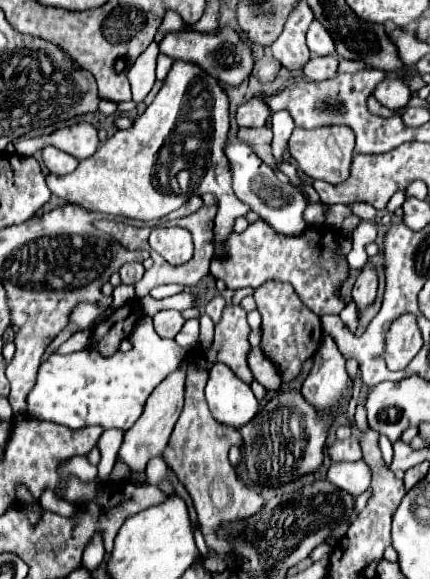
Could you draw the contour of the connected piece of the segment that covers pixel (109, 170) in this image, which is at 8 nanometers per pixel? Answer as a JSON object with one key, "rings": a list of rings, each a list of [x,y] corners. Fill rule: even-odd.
{"rings":[[[178,59],[170,69],[164,87],[156,95],[154,103],[146,109],[144,115],[134,121],[130,129],[118,131],[110,139],[106,139],[106,143],[98,149],[96,155],[92,155],[88,161],[78,163],[74,173],[62,177],[48,173],[46,185],[54,195],[66,199],[68,203],[78,203],[84,209],[138,221],[158,221],[170,211],[178,209],[178,205],[184,203],[184,197],[212,193],[218,204],[214,233],[216,253],[220,253],[224,237],[228,237],[234,227],[234,219],[250,211],[250,207],[242,201],[236,201],[236,195],[232,193],[232,177],[228,177],[228,159],[224,157],[228,129],[228,97],[222,85],[218,85],[218,81],[206,75],[200,67]]]}

